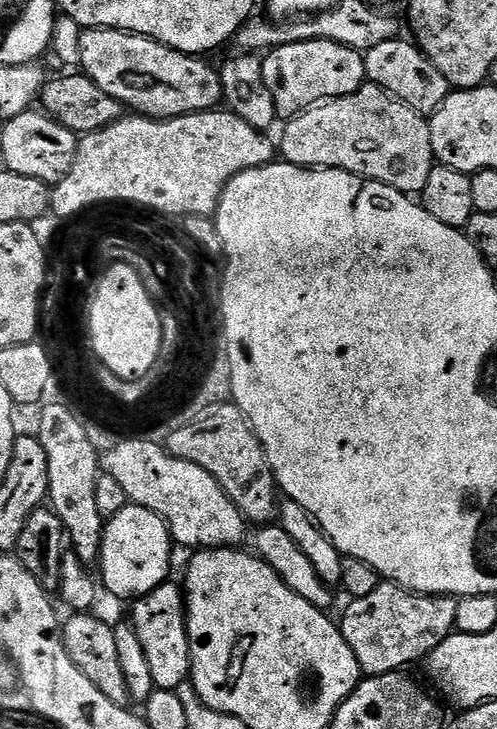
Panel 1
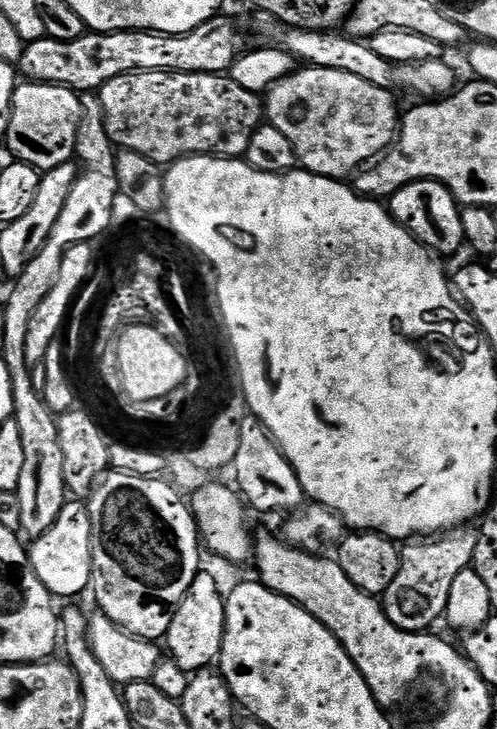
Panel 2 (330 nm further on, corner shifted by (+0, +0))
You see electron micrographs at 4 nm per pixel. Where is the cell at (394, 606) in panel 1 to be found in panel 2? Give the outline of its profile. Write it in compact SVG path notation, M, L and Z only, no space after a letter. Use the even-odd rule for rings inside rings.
M472 526L450 528L439 538L416 538L400 548L400 569L384 592L382 603L386 618L407 632L427 632L447 610L450 586L462 570L471 568L479 531Z

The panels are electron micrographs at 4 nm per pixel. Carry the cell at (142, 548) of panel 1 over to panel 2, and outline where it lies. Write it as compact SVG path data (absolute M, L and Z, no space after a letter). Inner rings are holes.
M65 503L54 524L31 543L30 563L34 574L38 574L42 586L46 586L53 597L76 596L79 592L89 591L92 582L92 527L87 503Z

